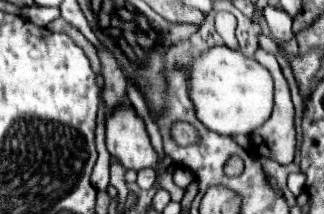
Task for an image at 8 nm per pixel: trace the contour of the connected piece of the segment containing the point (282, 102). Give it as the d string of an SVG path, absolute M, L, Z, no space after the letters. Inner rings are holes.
M258 50L258 52L256 52L256 60L258 60L264 68L268 68L268 72L272 74L272 78L274 78L274 90L276 90L276 92L274 92L274 112L272 112L272 116L266 120L266 124L262 124L262 128L256 130L262 140L260 140L260 138L252 138L252 144L256 146L258 154L266 154L268 158L272 158L272 160L276 160L278 164L286 166L286 164L290 164L290 162L294 160L294 150L296 150L294 106L292 106L292 100L290 100L288 82L286 82L286 78L284 78L284 74L282 74L282 70L280 70L280 64L276 62L274 54L268 54L268 52L264 52L264 50Z

